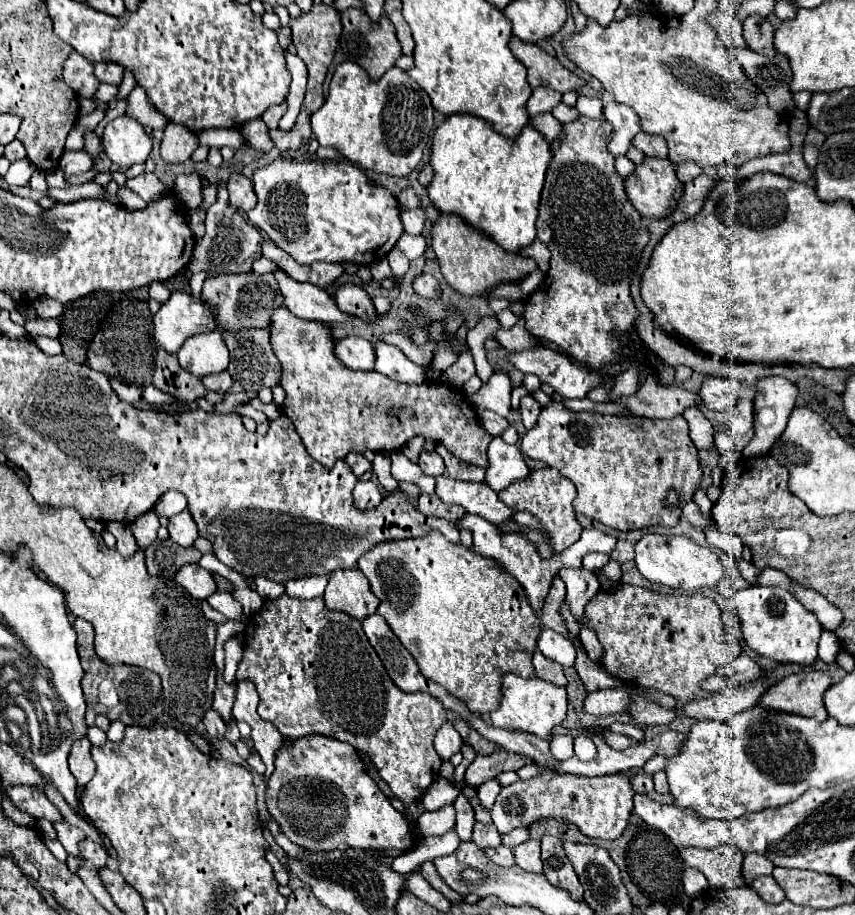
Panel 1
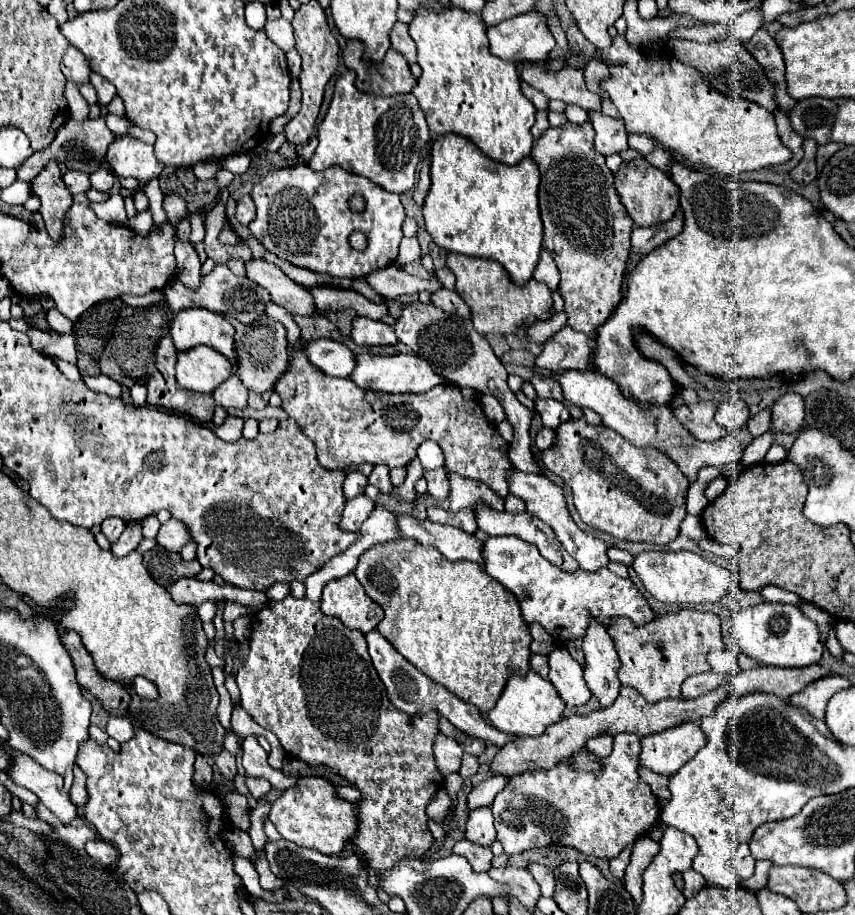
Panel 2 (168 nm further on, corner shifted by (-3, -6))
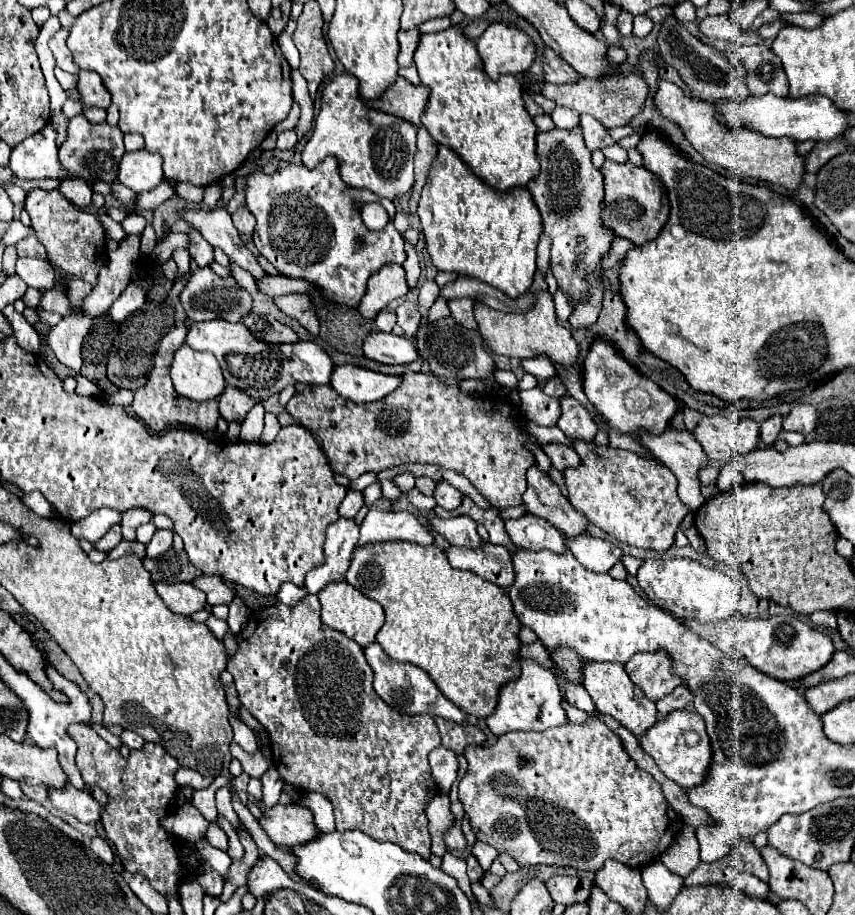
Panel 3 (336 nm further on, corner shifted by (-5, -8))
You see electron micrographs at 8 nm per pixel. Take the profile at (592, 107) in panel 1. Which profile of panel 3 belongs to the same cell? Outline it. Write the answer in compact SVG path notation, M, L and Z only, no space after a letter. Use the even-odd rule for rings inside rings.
M556 106L550 116L552 116L556 128L576 128L580 124L580 114L576 114L574 110L568 110L568 108Z

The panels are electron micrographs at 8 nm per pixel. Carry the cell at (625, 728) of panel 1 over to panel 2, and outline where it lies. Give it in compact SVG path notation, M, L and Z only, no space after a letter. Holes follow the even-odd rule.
M616 734L614 750L608 758L602 758L602 772L596 776L594 772L580 772L572 768L572 760L564 758L550 770L532 770L514 774L508 780L508 786L500 790L490 806L494 814L494 826L498 832L498 840L504 846L506 854L520 854L532 848L544 848L550 844L560 844L568 848L576 848L582 854L598 856L598 858L614 858L624 848L632 848L634 842L646 832L650 832L660 820L660 802L652 794L650 786L640 782L638 778L638 756L640 756L640 738L634 734Z

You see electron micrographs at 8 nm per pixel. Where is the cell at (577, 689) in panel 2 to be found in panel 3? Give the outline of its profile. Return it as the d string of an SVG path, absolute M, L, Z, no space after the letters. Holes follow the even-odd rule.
M562 678L562 692L570 706L576 706L580 710L586 710L588 714L594 714L596 706L594 706L590 694L582 688L582 684L574 684L574 682L568 682L566 678Z

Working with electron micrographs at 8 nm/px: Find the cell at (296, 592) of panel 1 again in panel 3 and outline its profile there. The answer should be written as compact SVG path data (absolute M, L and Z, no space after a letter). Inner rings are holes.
M370 508L370 512L360 524L358 546L396 540L430 546L434 538L410 512L384 512L378 508Z

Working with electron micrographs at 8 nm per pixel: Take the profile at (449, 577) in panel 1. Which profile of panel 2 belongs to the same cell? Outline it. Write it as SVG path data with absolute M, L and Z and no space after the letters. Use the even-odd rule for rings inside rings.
M400 538L390 544L378 544L366 550L354 576L364 586L366 594L382 606L384 620L376 630L428 678L448 688L460 700L474 704L482 714L494 708L510 676L524 676L530 670L530 632L522 620L514 594L494 578L490 578L474 562L446 562L438 550L426 548L410 538Z

